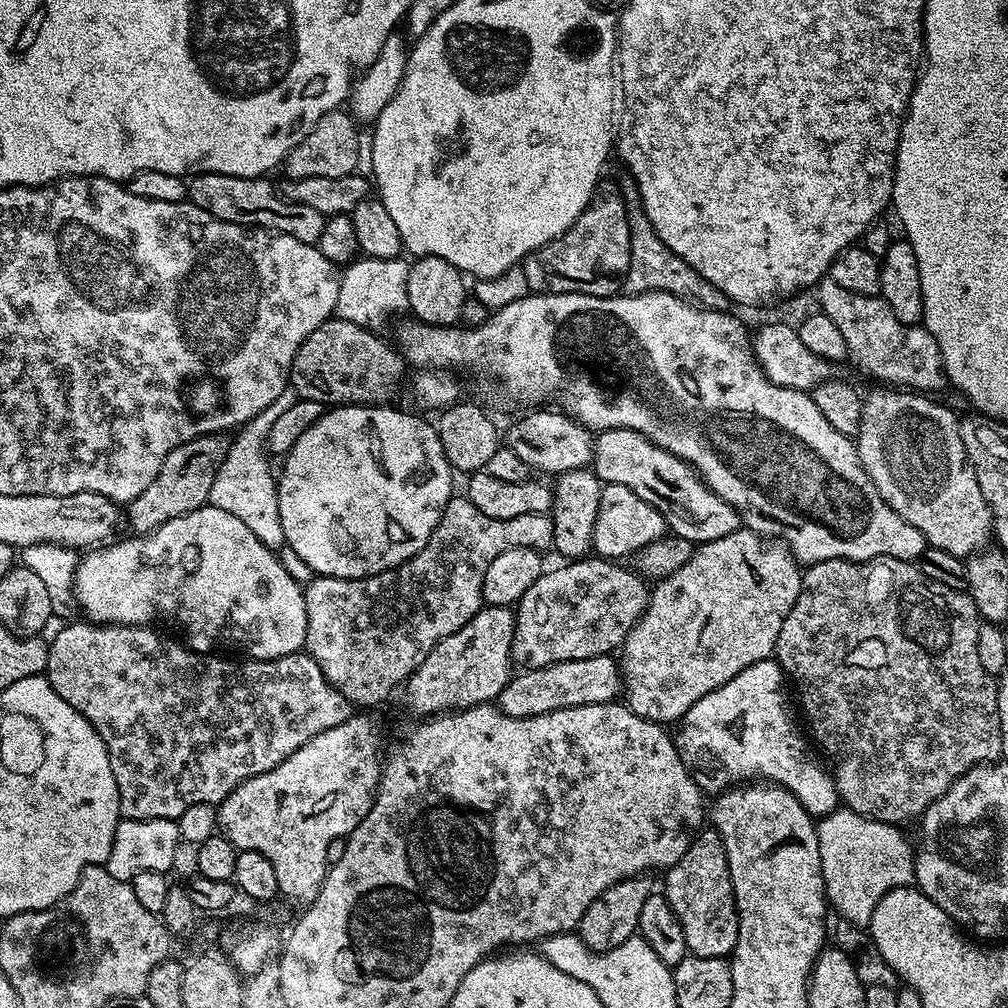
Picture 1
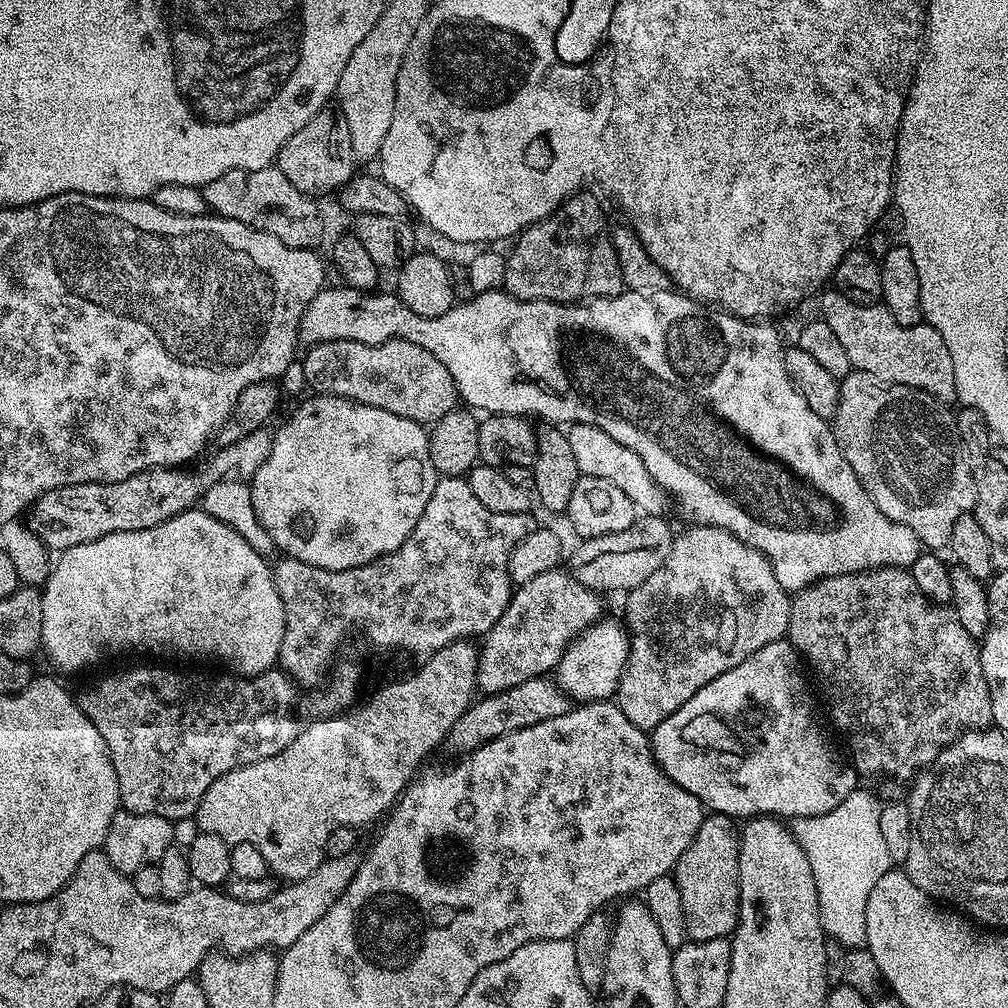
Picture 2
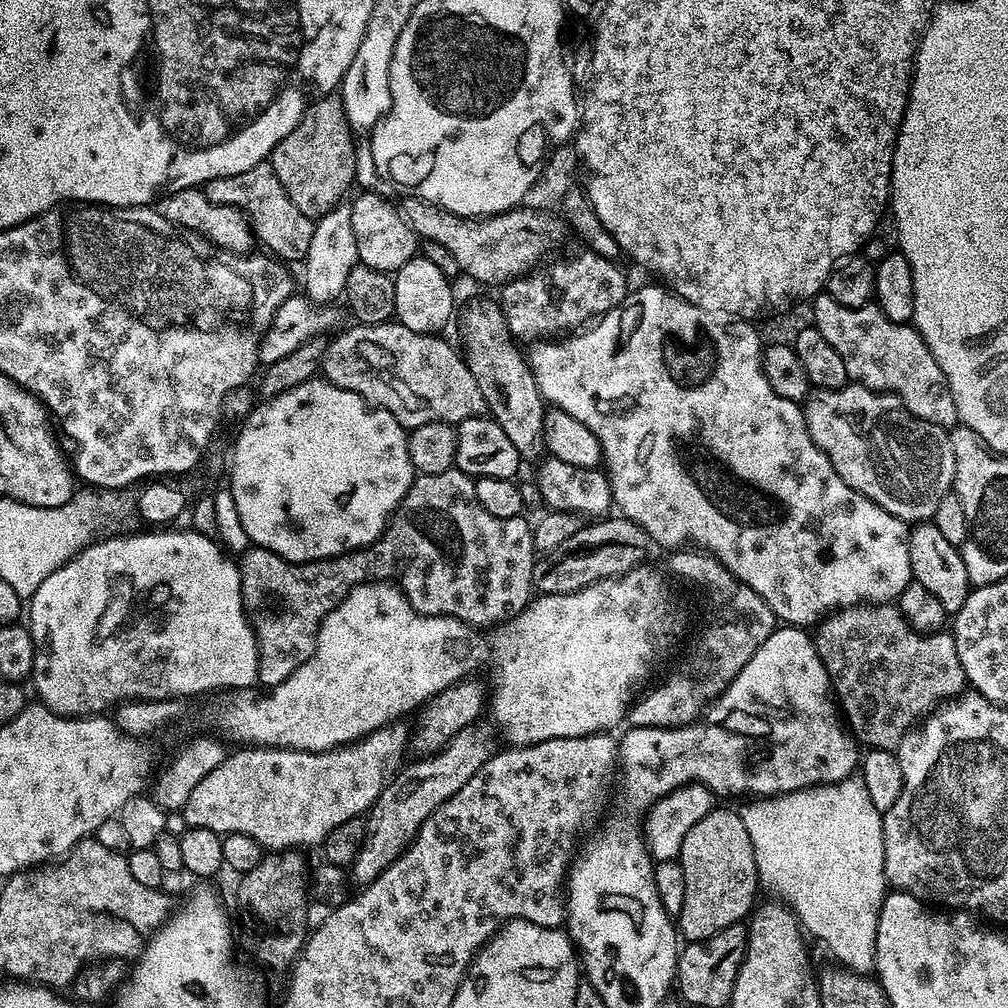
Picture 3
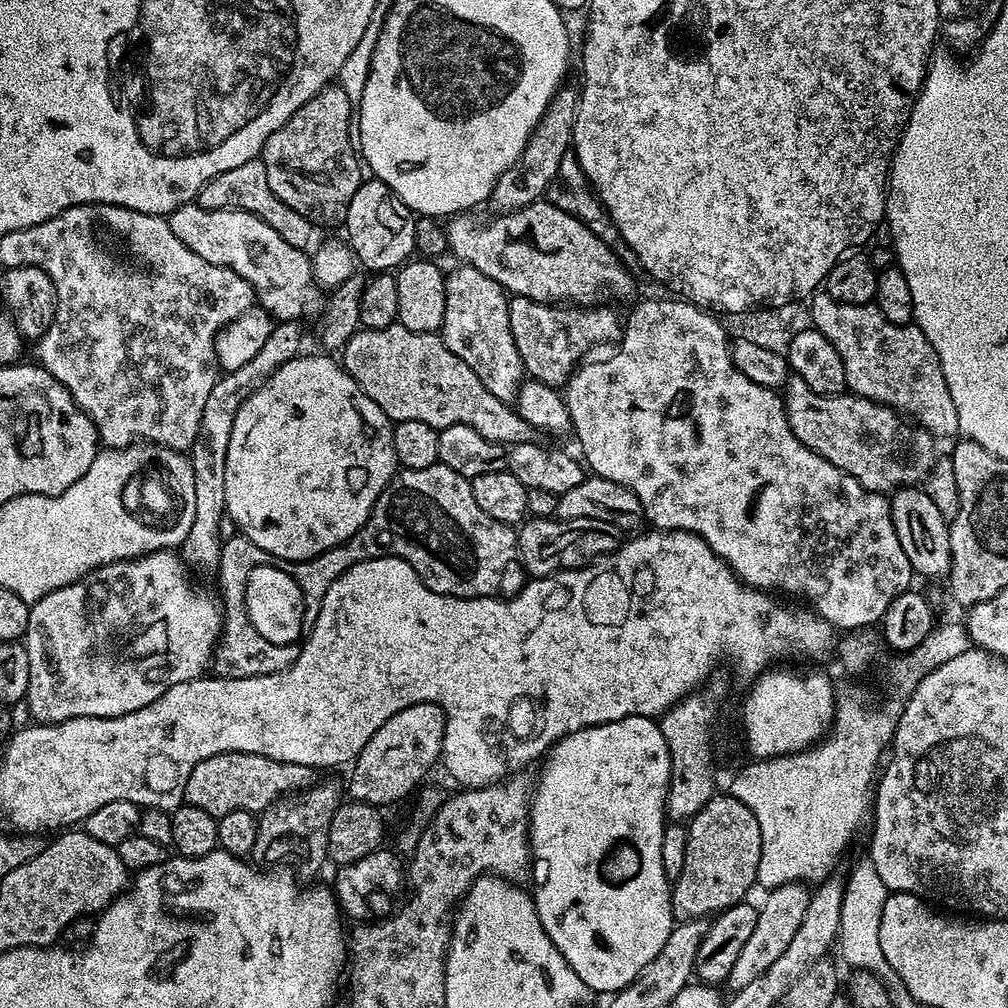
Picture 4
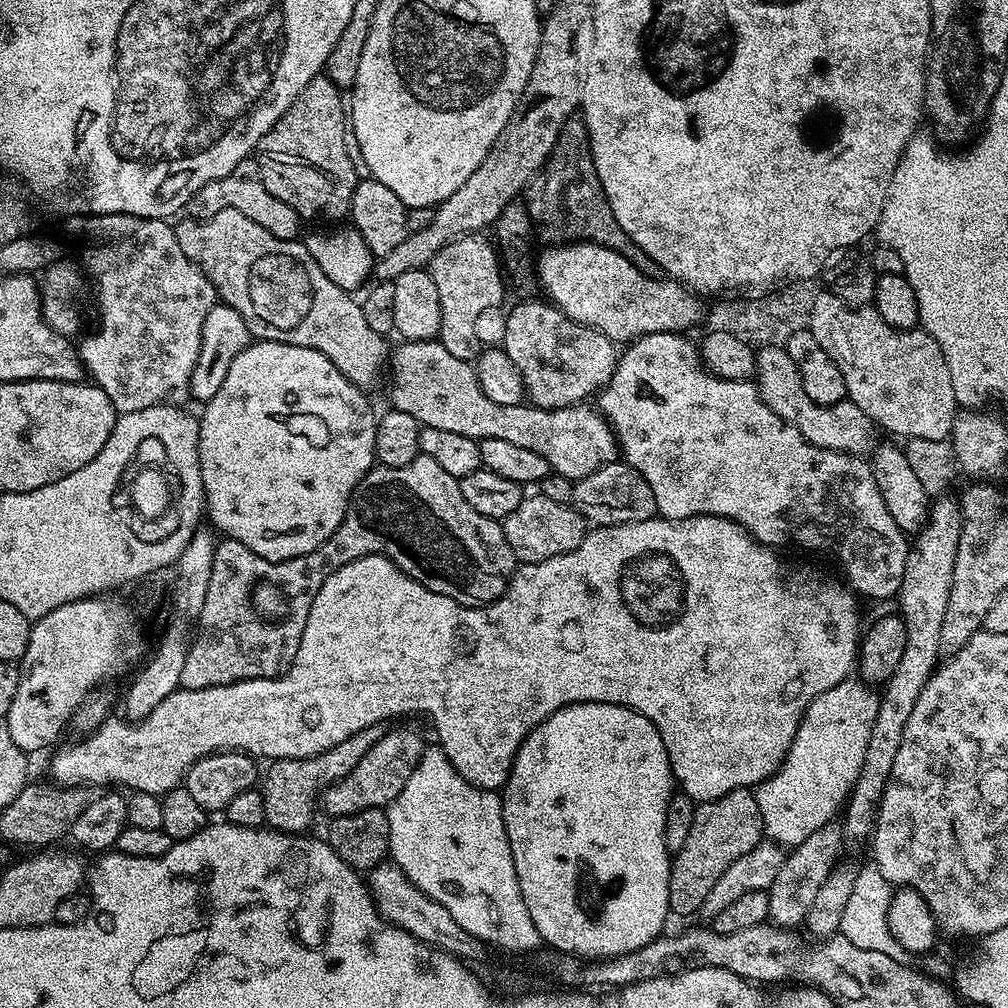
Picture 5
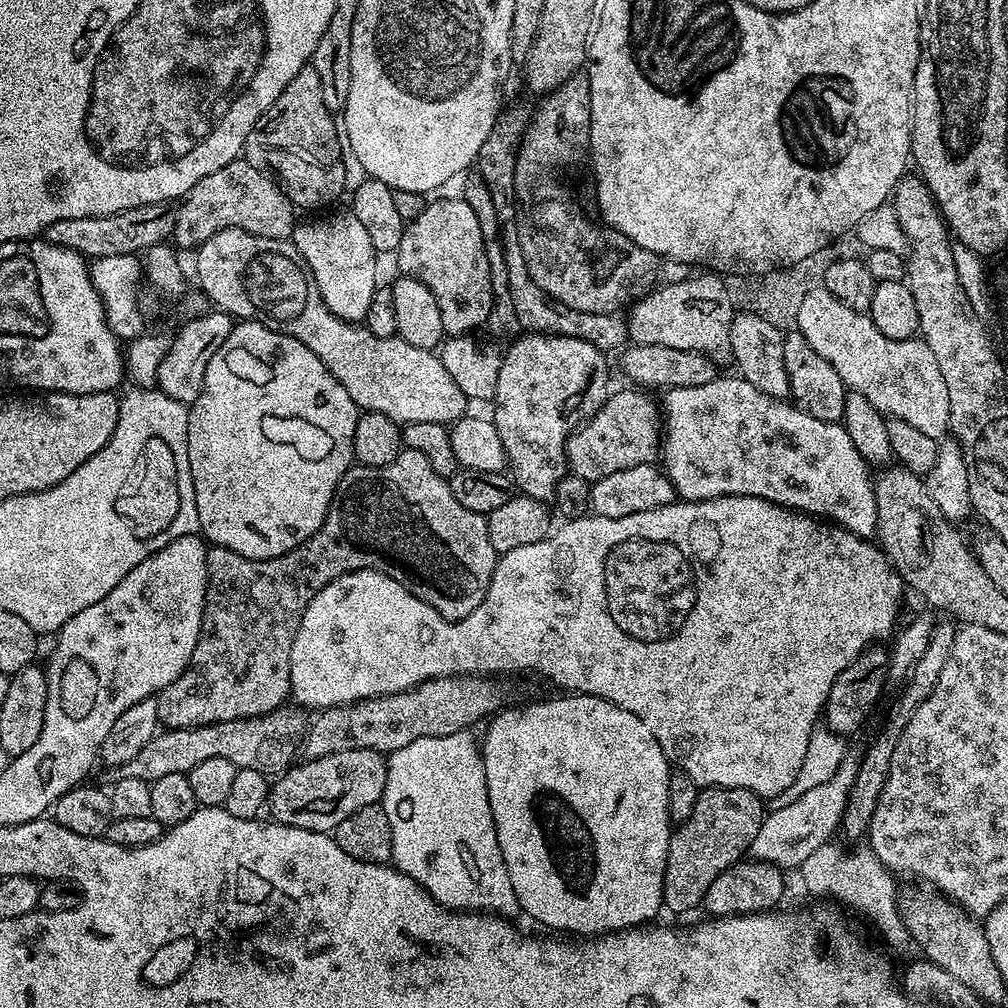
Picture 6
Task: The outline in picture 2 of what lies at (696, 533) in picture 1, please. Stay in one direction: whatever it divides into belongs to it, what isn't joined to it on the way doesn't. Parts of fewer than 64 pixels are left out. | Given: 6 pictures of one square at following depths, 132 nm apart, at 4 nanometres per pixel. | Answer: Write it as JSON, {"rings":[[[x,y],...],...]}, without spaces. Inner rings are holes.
{"rings":[[[573,424],[567,429],[566,435],[570,442],[570,451],[574,453],[574,462],[578,462],[581,476],[606,478],[606,482],[614,482],[614,486],[618,486],[618,490],[622,490],[622,494],[630,498],[637,513],[645,516],[665,515],[664,507],[670,504],[669,497],[664,489],[656,485],[654,478],[650,478],[650,470],[646,470],[642,458],[638,458],[634,450],[622,446],[622,442],[614,442],[614,438],[606,434],[606,430],[589,424]]]}

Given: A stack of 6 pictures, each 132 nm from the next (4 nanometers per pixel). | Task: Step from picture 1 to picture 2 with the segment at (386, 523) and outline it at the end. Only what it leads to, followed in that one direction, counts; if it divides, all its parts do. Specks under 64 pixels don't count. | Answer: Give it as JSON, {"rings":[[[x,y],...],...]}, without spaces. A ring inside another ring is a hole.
{"rings":[[[312,394],[309,397],[305,404],[300,404],[293,410],[292,417],[280,429],[275,429],[270,454],[252,475],[250,498],[258,522],[265,528],[266,533],[270,534],[275,547],[280,552],[284,551],[281,553],[285,557],[326,570],[350,570],[398,550],[398,546],[402,546],[402,542],[406,542],[406,538],[410,538],[410,530],[414,530],[414,526],[418,526],[418,518],[422,518],[422,510],[426,506],[426,502],[430,502],[430,494],[434,494],[438,474],[434,470],[434,462],[430,462],[428,432],[425,425],[419,424],[417,420],[402,418],[398,414],[378,410],[369,404],[358,404],[354,400],[344,399],[343,396]]]}

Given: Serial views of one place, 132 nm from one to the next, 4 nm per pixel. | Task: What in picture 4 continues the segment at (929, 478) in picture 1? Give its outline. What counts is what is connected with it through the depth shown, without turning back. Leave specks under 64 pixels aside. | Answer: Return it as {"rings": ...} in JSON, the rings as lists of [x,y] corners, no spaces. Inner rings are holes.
{"rings":[[[789,375],[788,383],[782,389],[782,399],[790,430],[794,430],[796,437],[810,450],[826,458],[826,462],[838,466],[838,470],[850,474],[863,488],[871,492],[891,494],[897,488],[919,485],[927,481],[928,474],[938,459],[937,441],[932,433],[909,422],[896,409],[888,408],[884,404],[855,394],[819,396],[814,394],[814,390],[810,390],[810,386],[806,386],[806,382],[802,382],[802,378],[794,375]]]}

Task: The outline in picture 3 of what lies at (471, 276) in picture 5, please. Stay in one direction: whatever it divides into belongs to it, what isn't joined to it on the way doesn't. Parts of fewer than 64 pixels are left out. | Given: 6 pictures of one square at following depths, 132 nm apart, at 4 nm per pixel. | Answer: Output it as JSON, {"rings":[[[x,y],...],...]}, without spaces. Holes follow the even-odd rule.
{"rings":[[[495,299],[474,301],[465,310],[464,317],[460,320],[460,328],[464,332],[468,332],[466,359],[470,366],[470,374],[474,374],[474,378],[480,387],[480,393],[484,396],[487,411],[492,419],[498,422],[498,426],[502,426],[502,430],[509,436],[510,442],[514,442],[514,450],[518,450],[521,461],[528,462],[528,460],[536,459],[536,461],[539,461],[546,452],[544,445],[546,401],[538,390],[538,382],[534,378],[532,367],[528,365],[527,355],[522,351],[522,348],[520,352],[519,346],[516,345],[519,343],[514,339],[508,328],[508,323],[502,314],[499,303]]]}

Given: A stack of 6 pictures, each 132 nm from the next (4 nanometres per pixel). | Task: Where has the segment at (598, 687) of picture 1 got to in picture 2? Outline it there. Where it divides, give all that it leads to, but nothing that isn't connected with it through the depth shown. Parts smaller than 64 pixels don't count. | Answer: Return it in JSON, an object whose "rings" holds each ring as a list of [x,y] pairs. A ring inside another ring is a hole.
{"rings":[[[555,679],[527,680],[493,696],[481,695],[464,711],[462,718],[454,722],[450,740],[451,743],[460,744],[461,753],[467,754],[494,738],[505,736],[519,728],[534,726],[538,722],[546,722],[550,718],[558,718],[560,715],[568,714],[569,711],[569,697],[560,691]]]}

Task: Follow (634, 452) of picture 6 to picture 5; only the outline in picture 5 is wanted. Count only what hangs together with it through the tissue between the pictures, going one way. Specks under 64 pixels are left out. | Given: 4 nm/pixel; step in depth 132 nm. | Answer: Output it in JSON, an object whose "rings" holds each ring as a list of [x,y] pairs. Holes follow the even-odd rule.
{"rings":[[[406,340],[397,343],[390,352],[390,372],[392,368],[392,408],[410,414],[426,428],[434,430],[451,430],[453,434],[466,434],[466,438],[474,438],[477,442],[486,438],[502,438],[523,446],[526,450],[534,450],[546,458],[549,469],[555,475],[564,476],[567,480],[578,481],[586,478],[586,474],[594,474],[607,464],[617,463],[618,441],[608,420],[600,415],[595,407],[587,408],[587,403],[571,404],[565,408],[537,408],[528,402],[514,406],[501,406],[482,394],[482,386],[478,386],[473,365],[462,358],[454,358],[446,346],[435,340]]]}

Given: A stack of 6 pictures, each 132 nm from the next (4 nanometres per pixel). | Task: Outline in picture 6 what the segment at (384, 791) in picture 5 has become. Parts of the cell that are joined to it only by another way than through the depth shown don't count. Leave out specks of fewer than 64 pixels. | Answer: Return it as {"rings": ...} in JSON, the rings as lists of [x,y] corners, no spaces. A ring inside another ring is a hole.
{"rings":[[[349,746],[340,752],[314,756],[303,762],[305,764],[297,763],[289,768],[271,785],[266,808],[269,813],[272,811],[271,819],[275,823],[332,834],[355,811],[383,801],[388,773],[383,752]]]}

